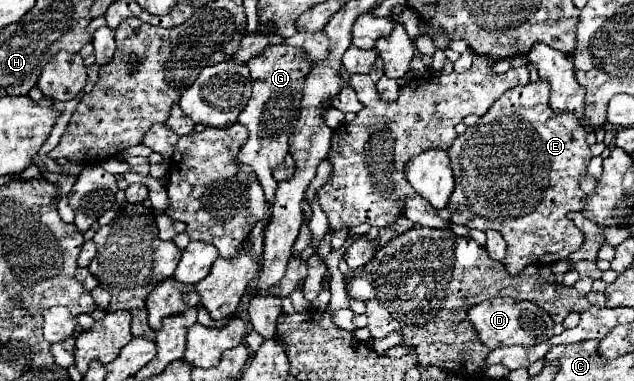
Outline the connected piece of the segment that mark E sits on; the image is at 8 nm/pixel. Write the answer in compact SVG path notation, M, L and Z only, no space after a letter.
M544 80L506 90L474 126L468 126L466 132L454 140L448 150L456 178L456 188L446 206L450 222L476 230L500 232L508 244L502 262L510 274L518 274L528 264L552 266L574 254L584 242L584 234L568 214L584 208L586 194L580 188L580 180L586 174L592 152L580 120L572 112L554 112L548 104L548 92L550 86Z

